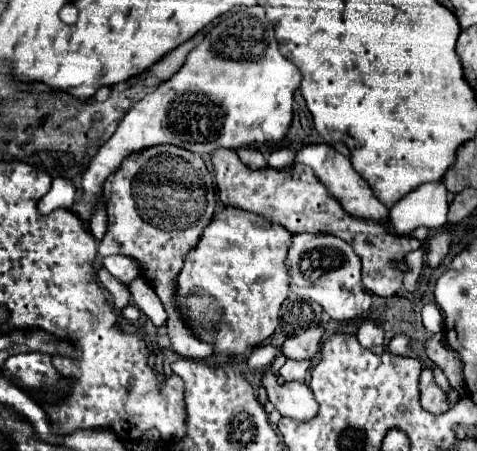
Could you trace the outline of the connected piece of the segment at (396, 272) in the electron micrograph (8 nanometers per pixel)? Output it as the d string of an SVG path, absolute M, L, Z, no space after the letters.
M218 149L212 153L212 163L216 169L216 185L220 193L220 201L226 207L236 207L260 215L272 223L282 223L290 233L328 233L344 239L350 247L354 247L356 255L362 259L362 283L368 291L390 297L400 293L404 273L396 267L396 261L406 257L406 253L420 249L418 239L408 239L390 233L384 225L374 221L360 221L350 217L340 203L328 195L324 185L314 177L312 169L304 165L304 169L288 167L282 171L276 169L248 169L236 151Z

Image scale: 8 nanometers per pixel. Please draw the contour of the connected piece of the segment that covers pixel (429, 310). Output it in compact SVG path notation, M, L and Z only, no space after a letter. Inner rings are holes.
M426 304L424 307L424 314L422 315L422 322L430 333L440 333L442 331L442 315L440 309L432 304Z

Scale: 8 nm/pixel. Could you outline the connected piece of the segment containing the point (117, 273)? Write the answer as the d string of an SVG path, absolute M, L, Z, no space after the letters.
M112 255L112 257L104 257L102 265L124 285L130 285L134 279L142 277L140 267L136 265L136 261L132 257L126 255Z

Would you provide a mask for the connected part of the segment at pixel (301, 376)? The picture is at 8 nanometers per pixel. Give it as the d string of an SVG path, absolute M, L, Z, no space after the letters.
M286 361L278 373L284 377L284 381L304 381L308 367L310 361Z

